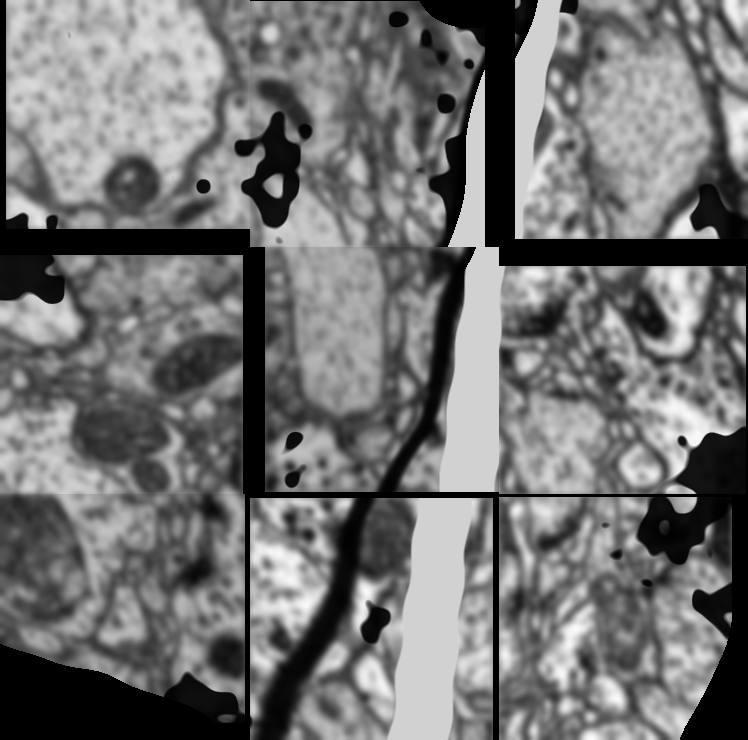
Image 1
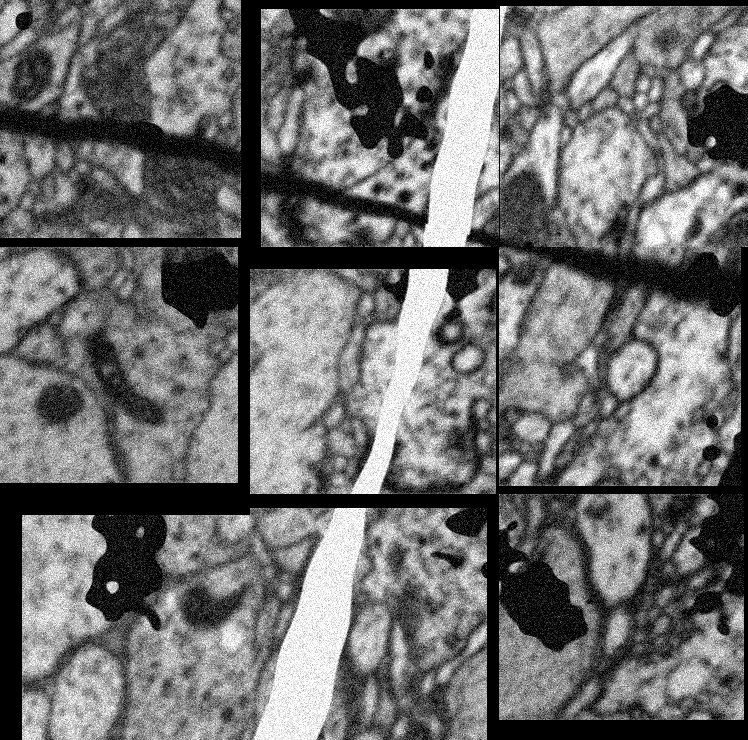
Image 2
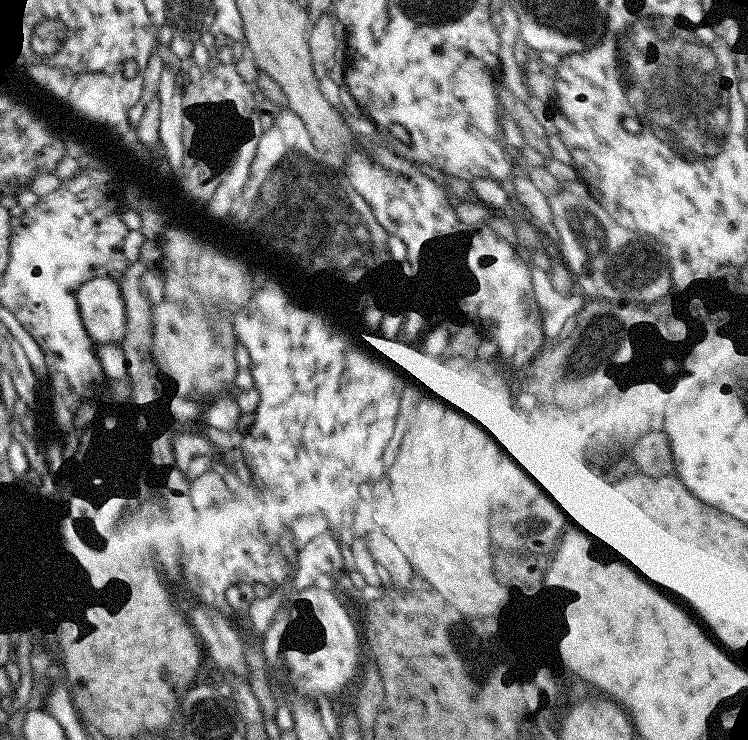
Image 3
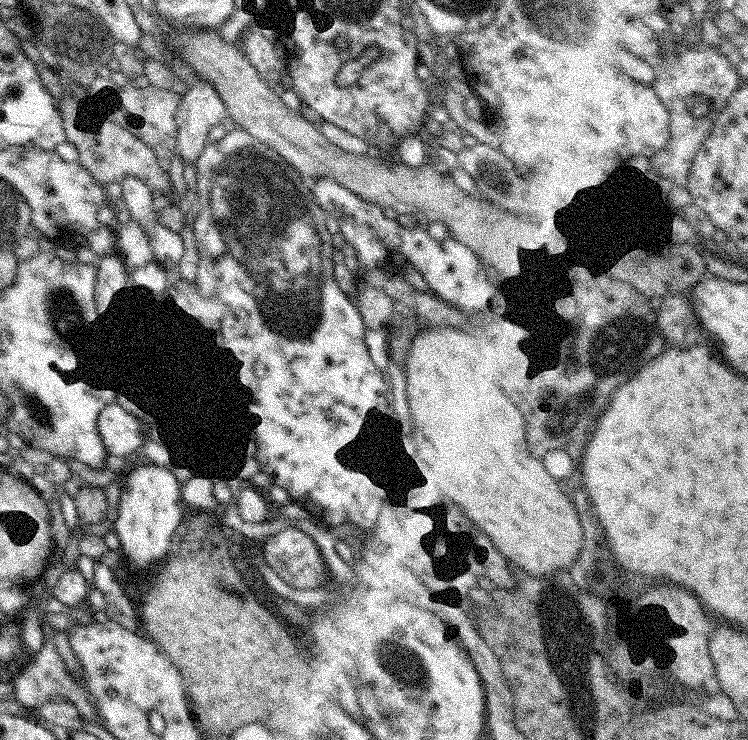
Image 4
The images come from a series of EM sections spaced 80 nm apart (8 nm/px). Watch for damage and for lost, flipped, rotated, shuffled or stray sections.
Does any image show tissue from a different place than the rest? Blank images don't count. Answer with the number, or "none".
none

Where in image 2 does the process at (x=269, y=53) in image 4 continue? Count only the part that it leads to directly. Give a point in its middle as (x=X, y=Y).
(x=509, y=59)

